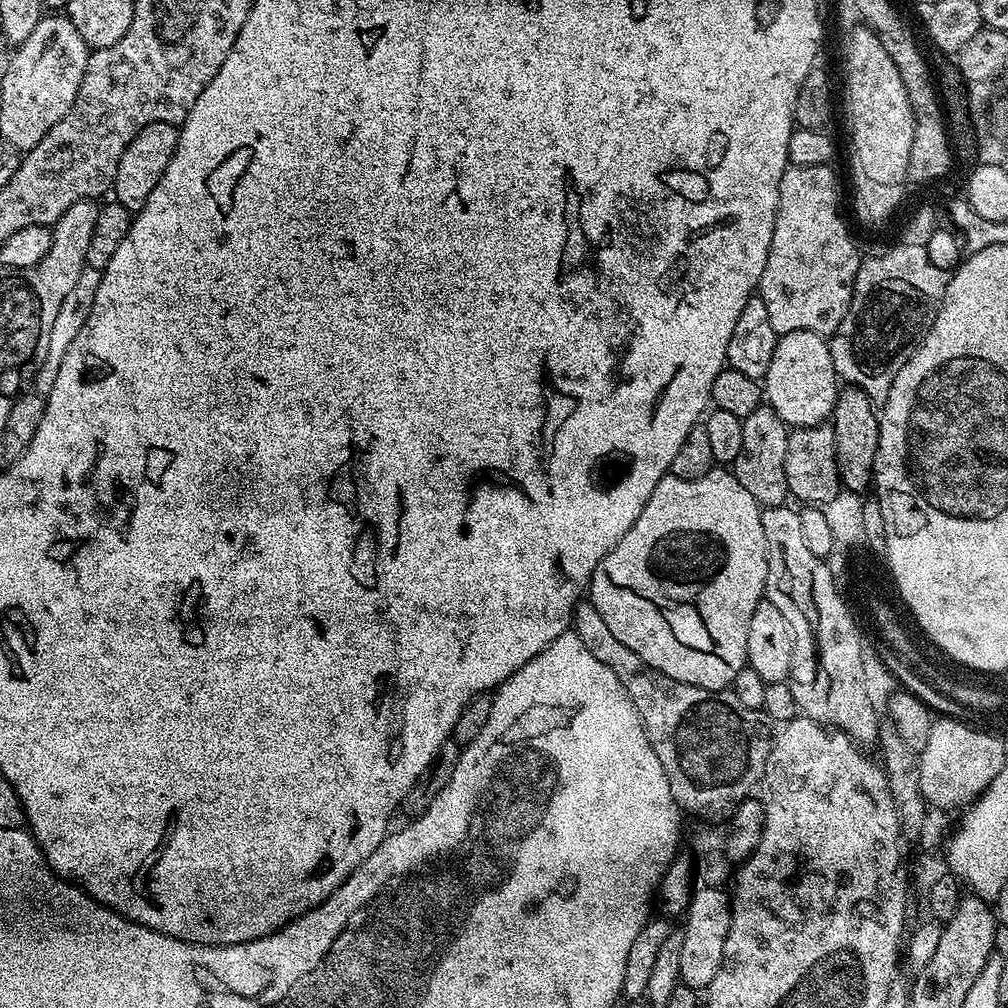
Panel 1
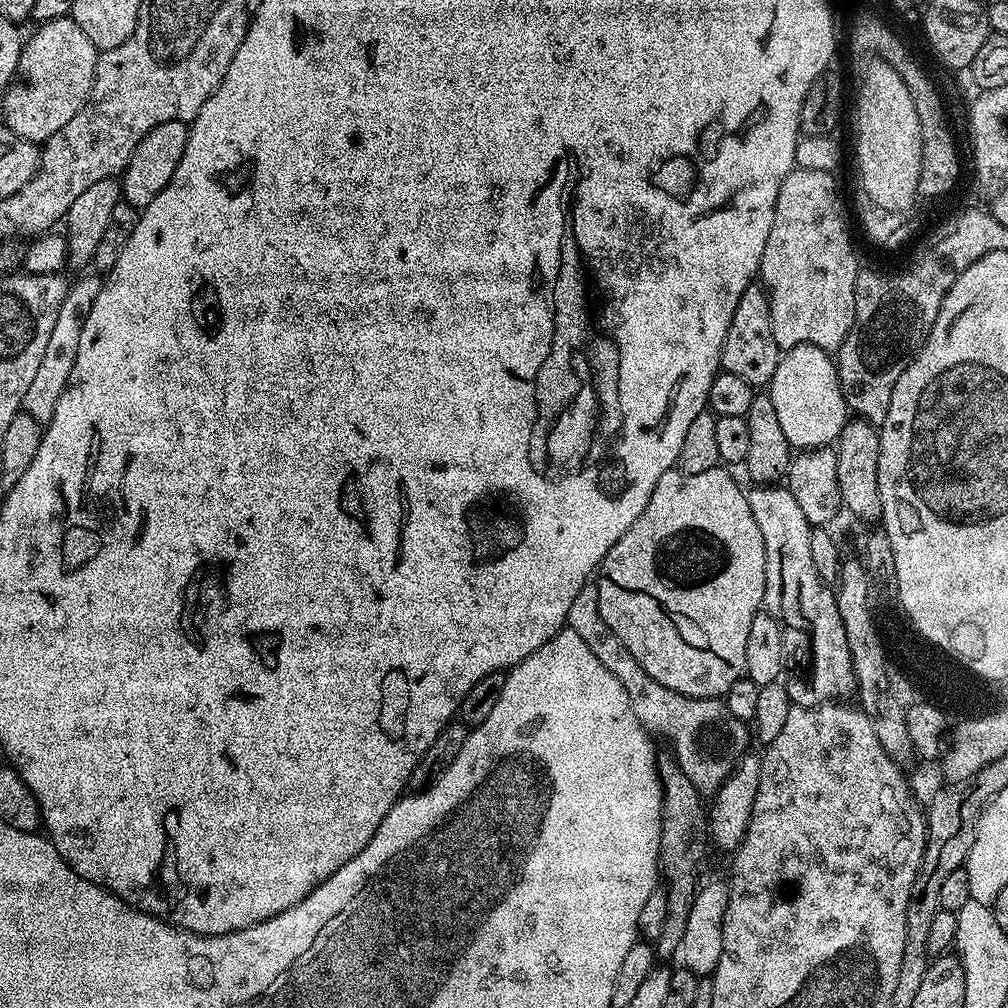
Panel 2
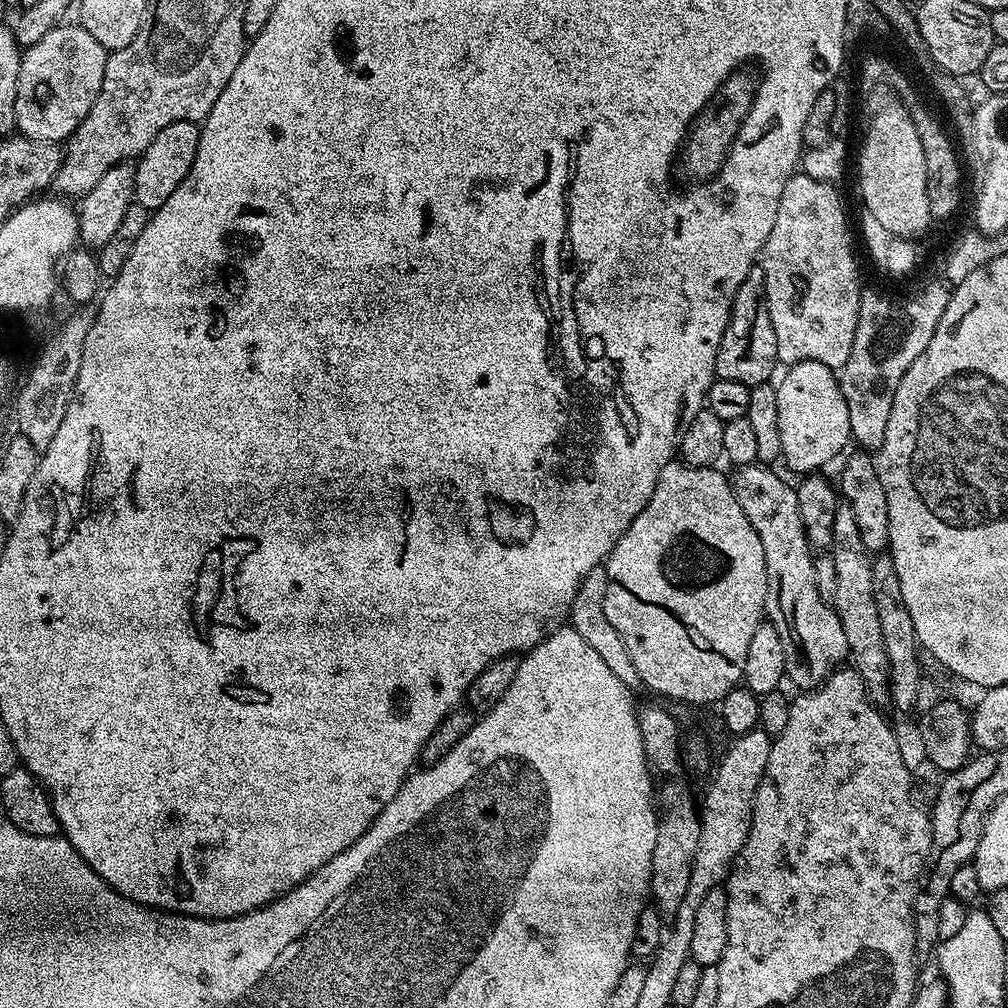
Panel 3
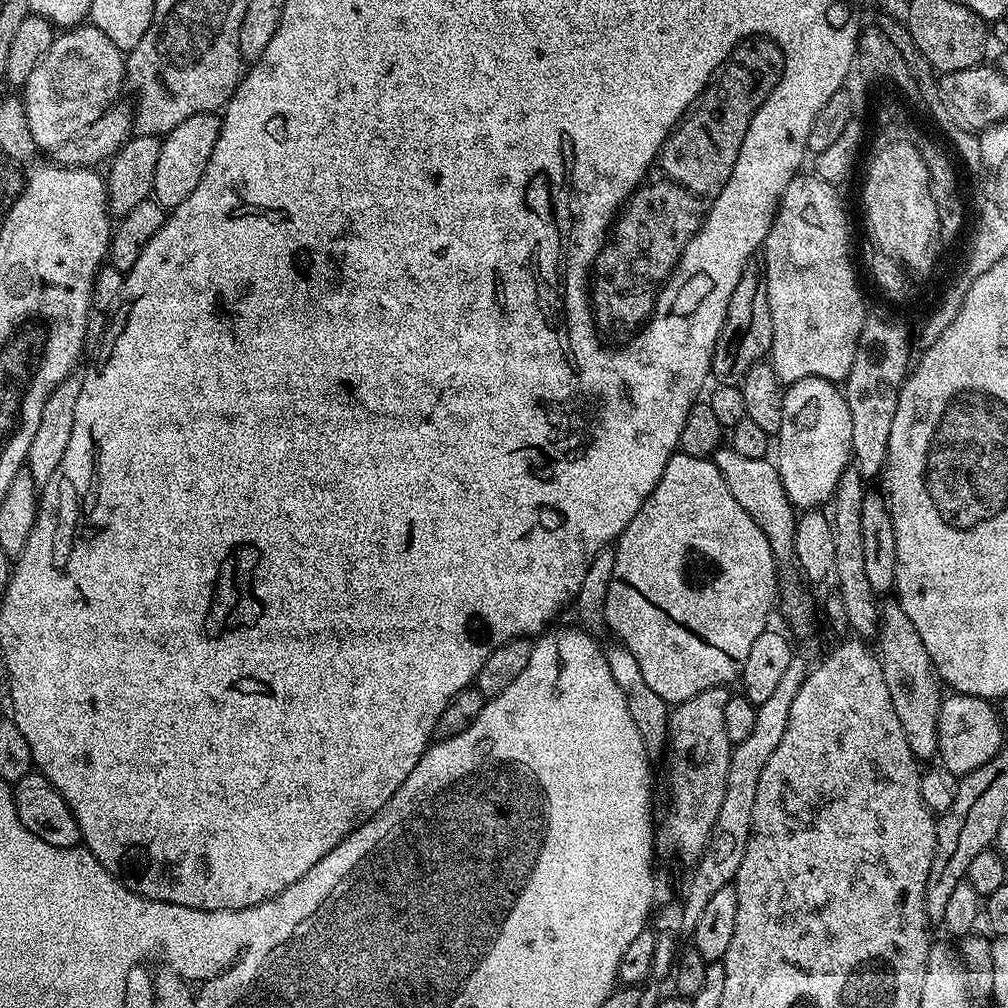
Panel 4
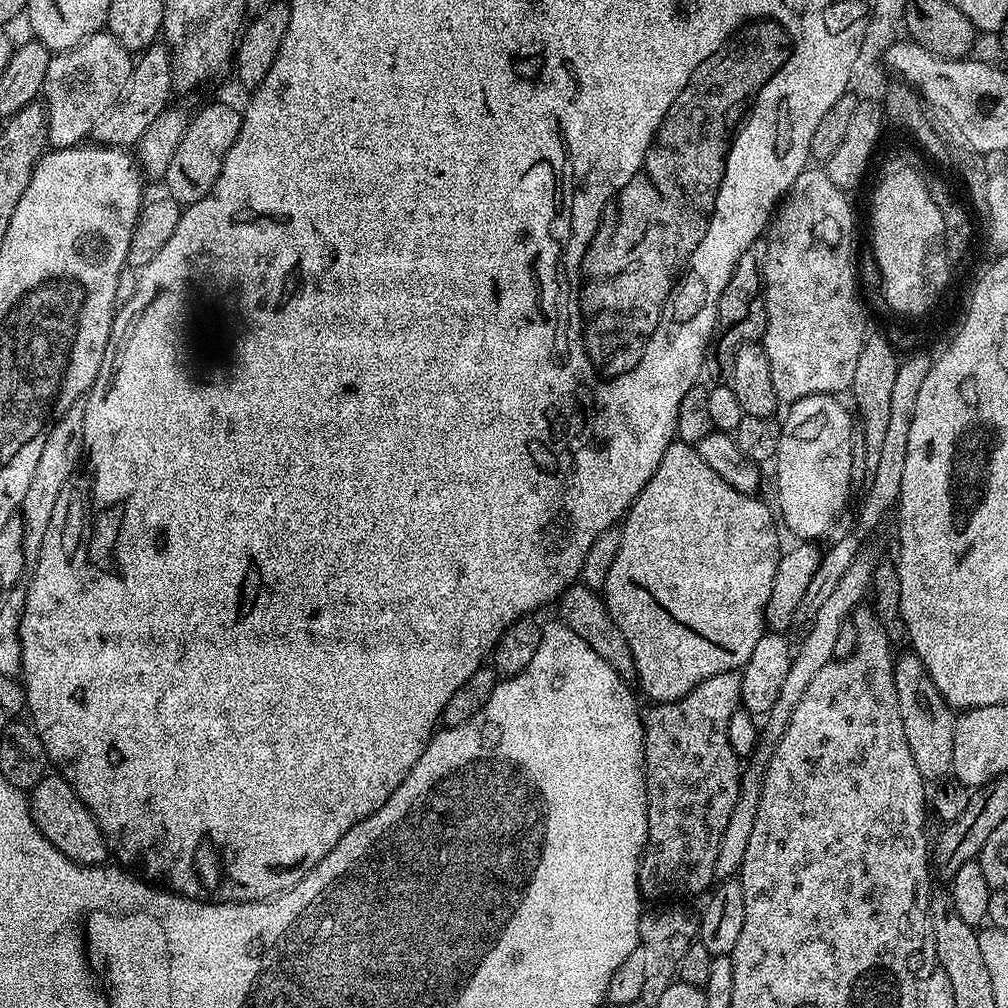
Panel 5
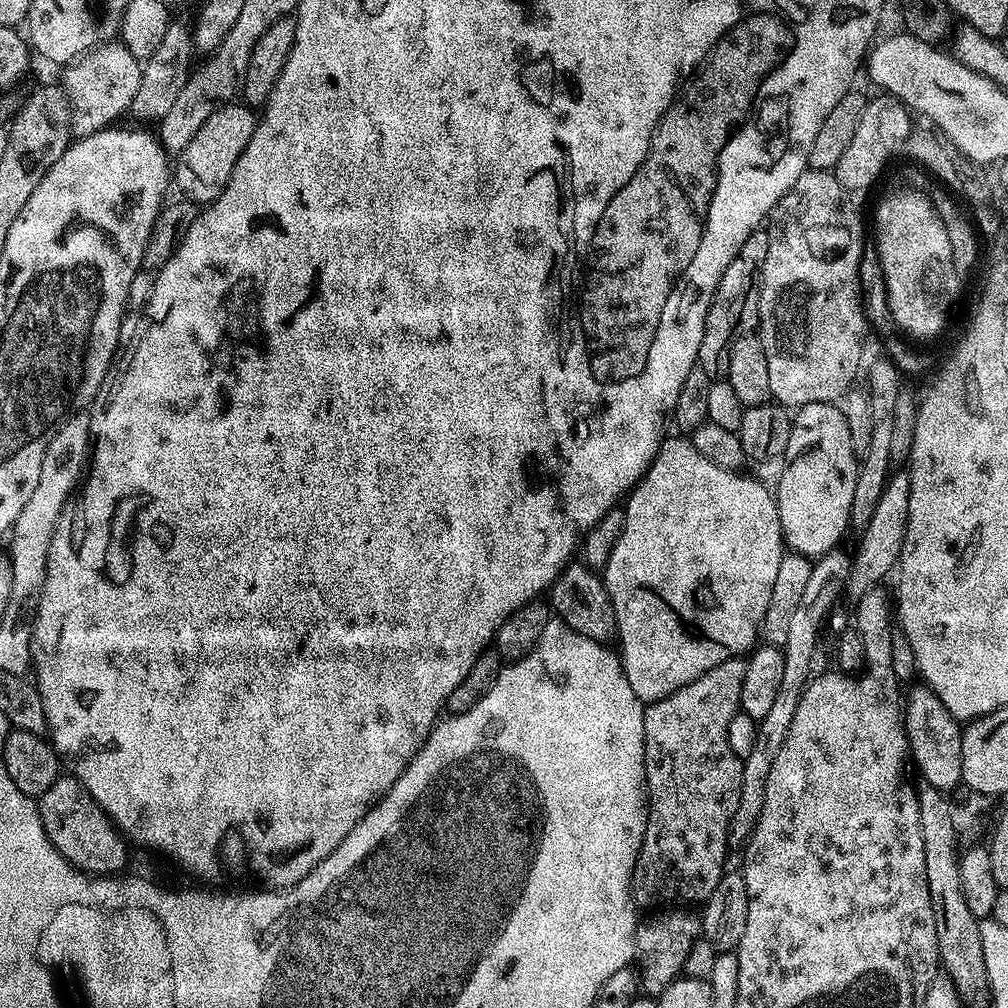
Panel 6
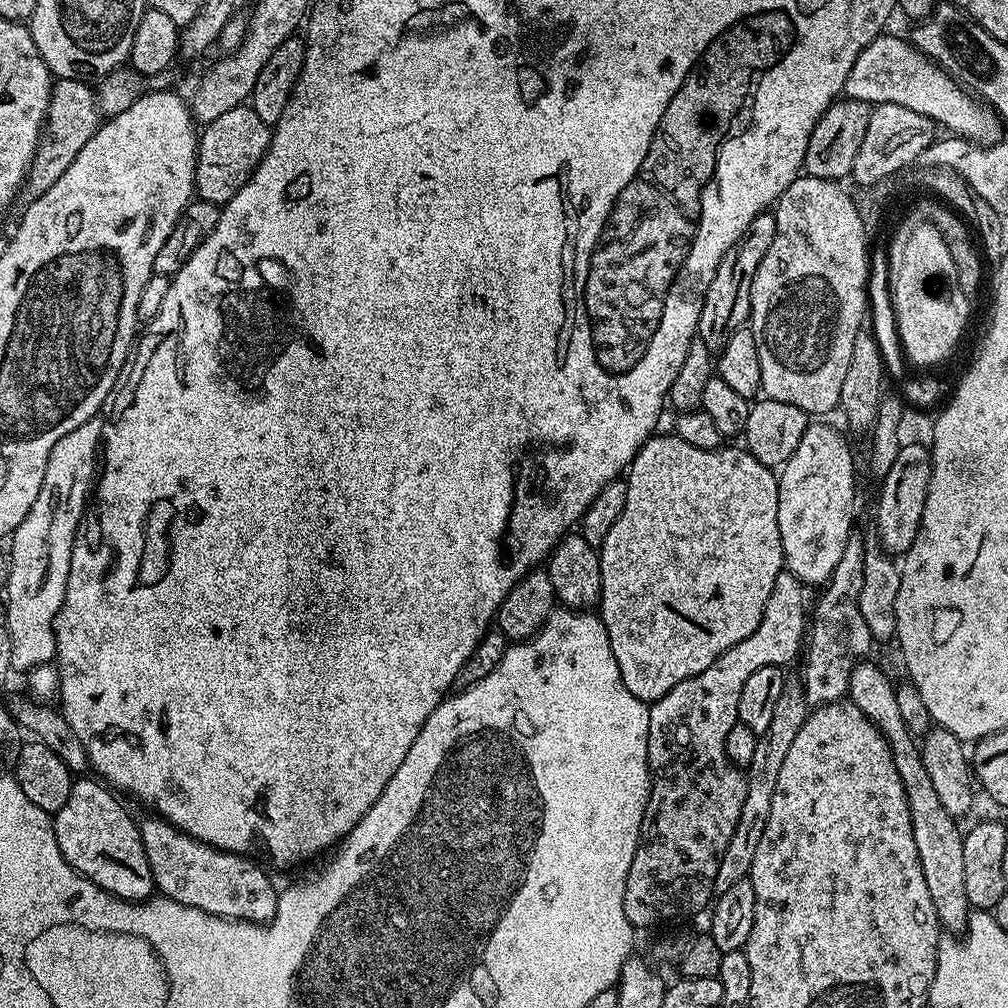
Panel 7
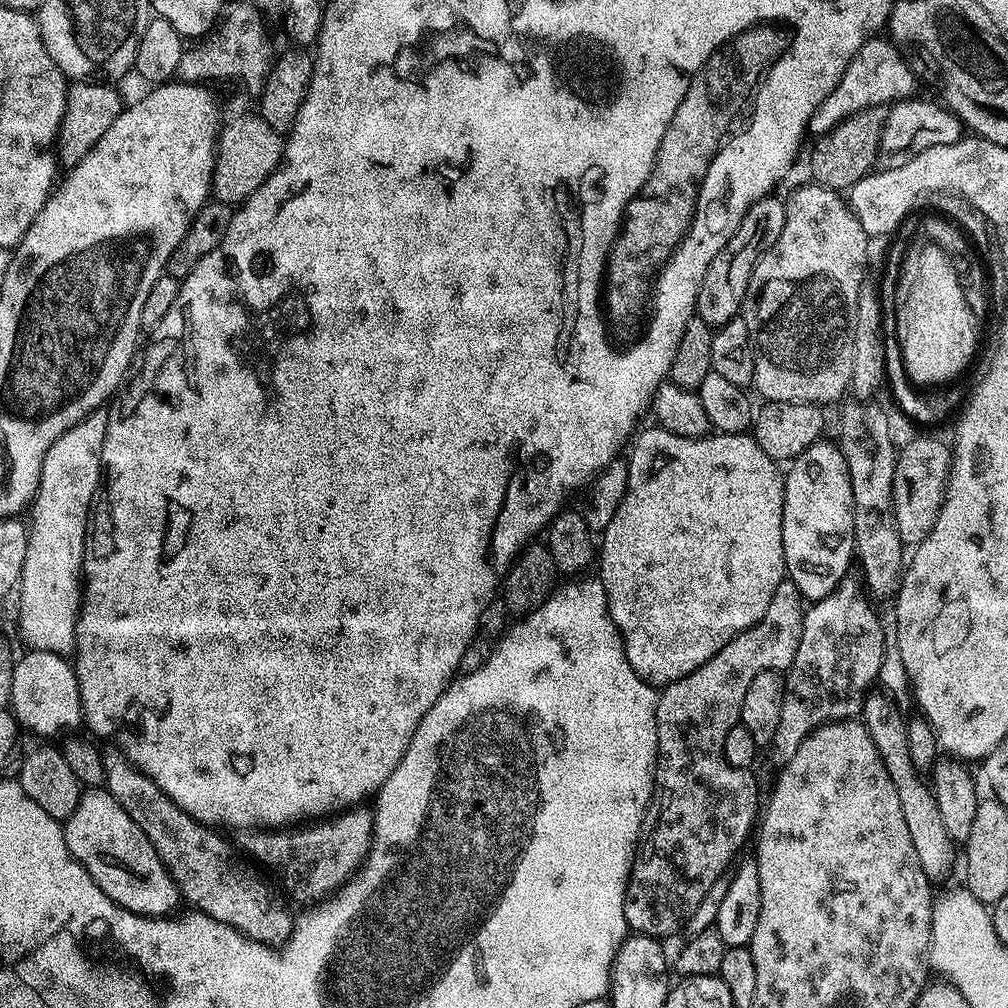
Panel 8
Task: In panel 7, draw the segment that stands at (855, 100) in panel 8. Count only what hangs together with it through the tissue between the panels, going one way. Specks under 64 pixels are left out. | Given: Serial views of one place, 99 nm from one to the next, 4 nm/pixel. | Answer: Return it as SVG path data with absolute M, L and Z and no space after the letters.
M881 34L870 41L858 54L854 66L844 83L843 95L849 100L864 100L873 106L877 104L897 104L906 106L906 110L918 110L918 114L926 114L935 120L941 129L951 135L961 136L964 140L972 140L975 144L997 144L1005 135L1005 125L1000 123L999 116L991 108L985 106L973 93L967 91L963 84L959 84L949 72L932 63L923 52L916 49L916 45L904 40L900 36Z

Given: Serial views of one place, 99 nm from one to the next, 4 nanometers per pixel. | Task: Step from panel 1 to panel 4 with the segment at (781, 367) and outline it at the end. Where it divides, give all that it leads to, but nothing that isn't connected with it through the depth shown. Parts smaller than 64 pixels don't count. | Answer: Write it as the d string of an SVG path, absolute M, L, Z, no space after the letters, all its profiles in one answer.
M802 378L787 385L783 393L780 449L776 456L774 452L774 463L792 507L816 510L832 500L838 480L852 460L850 406L843 391L826 378Z

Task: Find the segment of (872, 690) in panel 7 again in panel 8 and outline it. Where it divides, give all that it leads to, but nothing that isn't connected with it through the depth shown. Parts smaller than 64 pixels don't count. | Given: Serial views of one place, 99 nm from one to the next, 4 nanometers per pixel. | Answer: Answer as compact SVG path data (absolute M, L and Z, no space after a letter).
M876 692L865 701L862 723L874 746L878 746L878 754L882 758L882 766L886 766L886 774L890 774L890 782L894 782L898 803L902 805L902 818L906 818L910 838L914 841L914 851L918 853L918 862L922 862L922 870L929 878L936 878L946 875L955 860L957 863L958 848L953 844L950 834L946 834L942 814L938 811L938 802L927 781L914 770L910 746L906 742L908 720L899 711L901 709L887 695Z

